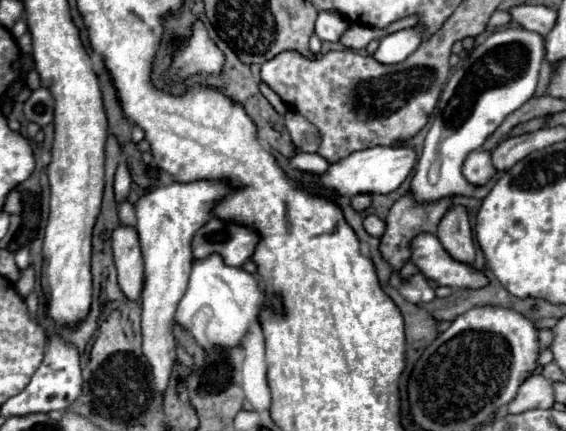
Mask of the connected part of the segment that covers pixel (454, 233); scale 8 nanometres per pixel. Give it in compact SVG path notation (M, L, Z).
M456 206L444 214L440 220L436 236L444 250L456 260L472 266L474 262L474 240L468 222L468 214L462 206Z

